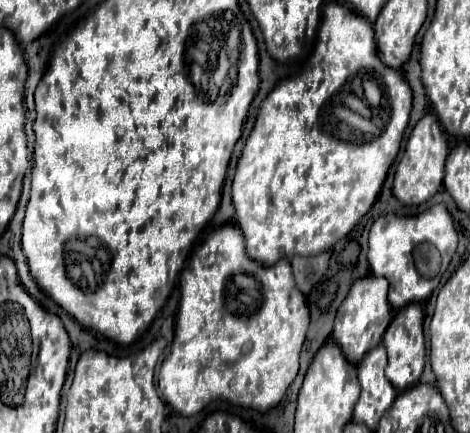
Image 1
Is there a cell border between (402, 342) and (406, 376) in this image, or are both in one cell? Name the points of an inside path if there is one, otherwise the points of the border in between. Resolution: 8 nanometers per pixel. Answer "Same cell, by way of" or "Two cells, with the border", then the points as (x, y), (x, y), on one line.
Same cell, by way of (403, 361), (392, 369), (396, 375)

